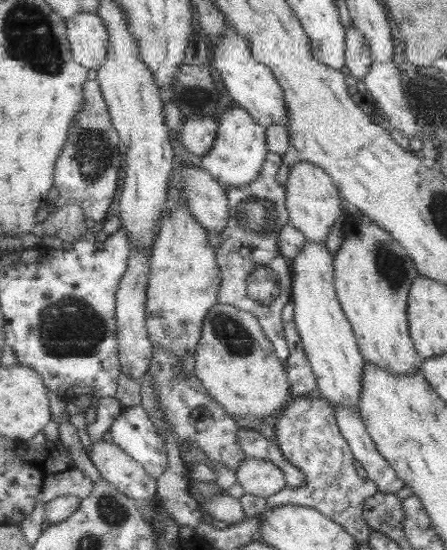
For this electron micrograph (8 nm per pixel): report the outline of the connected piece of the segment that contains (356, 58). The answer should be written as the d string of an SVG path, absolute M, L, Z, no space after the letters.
M355 26L347 30L346 34L346 67L352 76L363 80L371 71L373 60L370 56L370 44L362 32L358 32Z

